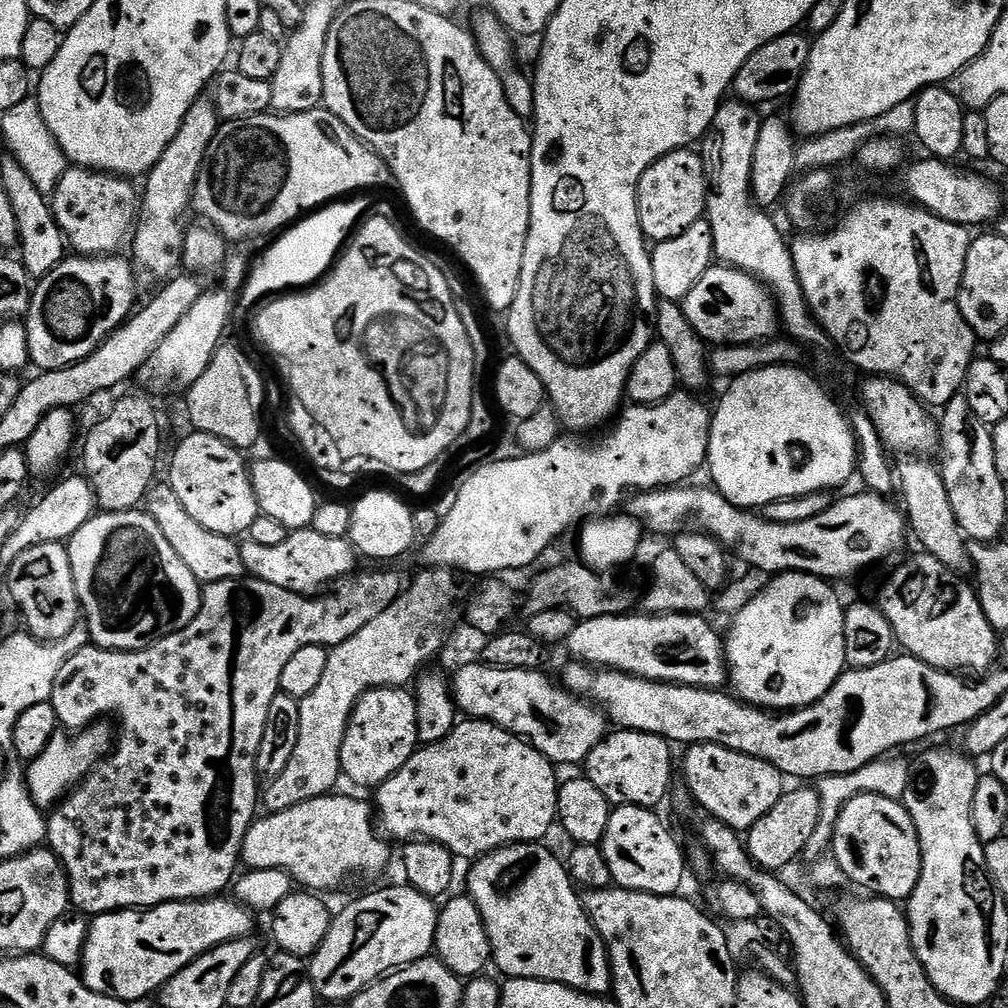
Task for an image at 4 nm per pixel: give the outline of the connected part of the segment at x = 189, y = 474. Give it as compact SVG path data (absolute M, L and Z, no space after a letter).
M189 431L189 436L172 452L172 465L168 468L167 483L172 485L178 502L198 526L206 526L214 534L243 537L251 533L254 522L262 515L249 465L244 465L241 449L234 448L214 434Z

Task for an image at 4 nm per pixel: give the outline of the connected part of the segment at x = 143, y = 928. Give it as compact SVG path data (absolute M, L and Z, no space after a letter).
M209 898L206 900L178 900L174 904L159 904L156 908L146 908L143 910L125 910L123 912L107 912L101 916L95 917L88 925L88 938L86 940L86 946L84 947L84 958L82 961L82 979L84 985L90 990L94 990L98 994L103 996L109 996L110 998L118 998L119 1000L126 1000L129 1002L135 1002L135 1000L144 1000L148 995L159 993L160 989L164 987L165 982L172 980L174 974L178 974L183 968L190 962L194 962L202 954L206 954L212 948L217 948L220 944L225 944L231 940L237 940L243 936L252 936L254 930L252 930L252 919L254 919L253 913L245 908L242 904L237 903L235 899L228 898Z

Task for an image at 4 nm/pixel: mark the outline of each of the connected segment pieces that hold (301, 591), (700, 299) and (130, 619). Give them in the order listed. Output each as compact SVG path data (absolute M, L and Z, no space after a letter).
M311 526L289 531L286 542L278 546L261 546L250 538L241 539L239 545L245 571L251 579L282 586L282 590L290 590L299 596L321 595L331 589L328 587L332 583L335 585L351 577L352 567L358 561L357 553L347 539L326 538L326 534L318 534Z
M727 266L708 268L706 274L698 278L694 290L686 294L682 307L690 326L694 326L696 333L712 346L770 340L777 335L782 324L771 291L748 272Z
M101 511L99 514L93 516L92 519L88 520L86 526L82 526L74 533L72 539L67 541L66 547L68 550L68 557L70 558L72 573L74 574L74 586L80 595L82 620L86 625L87 635L90 637L91 643L95 645L95 647L112 648L115 652L136 652L138 649L146 648L156 640L162 639L163 636L168 636L180 628L185 628L198 614L202 599L201 582L198 578L194 578L194 574L190 574L190 569L186 567L186 562L182 562L182 558L178 558L178 554L174 554L174 549L170 547L170 542L166 542L166 538L162 535L162 530L158 530L154 518L150 518L147 511Z

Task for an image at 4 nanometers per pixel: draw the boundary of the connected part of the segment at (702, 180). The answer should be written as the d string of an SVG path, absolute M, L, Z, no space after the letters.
M680 148L651 164L636 186L636 205L640 229L649 241L678 238L682 230L701 220L708 207L708 179L704 177L703 155L696 150Z

